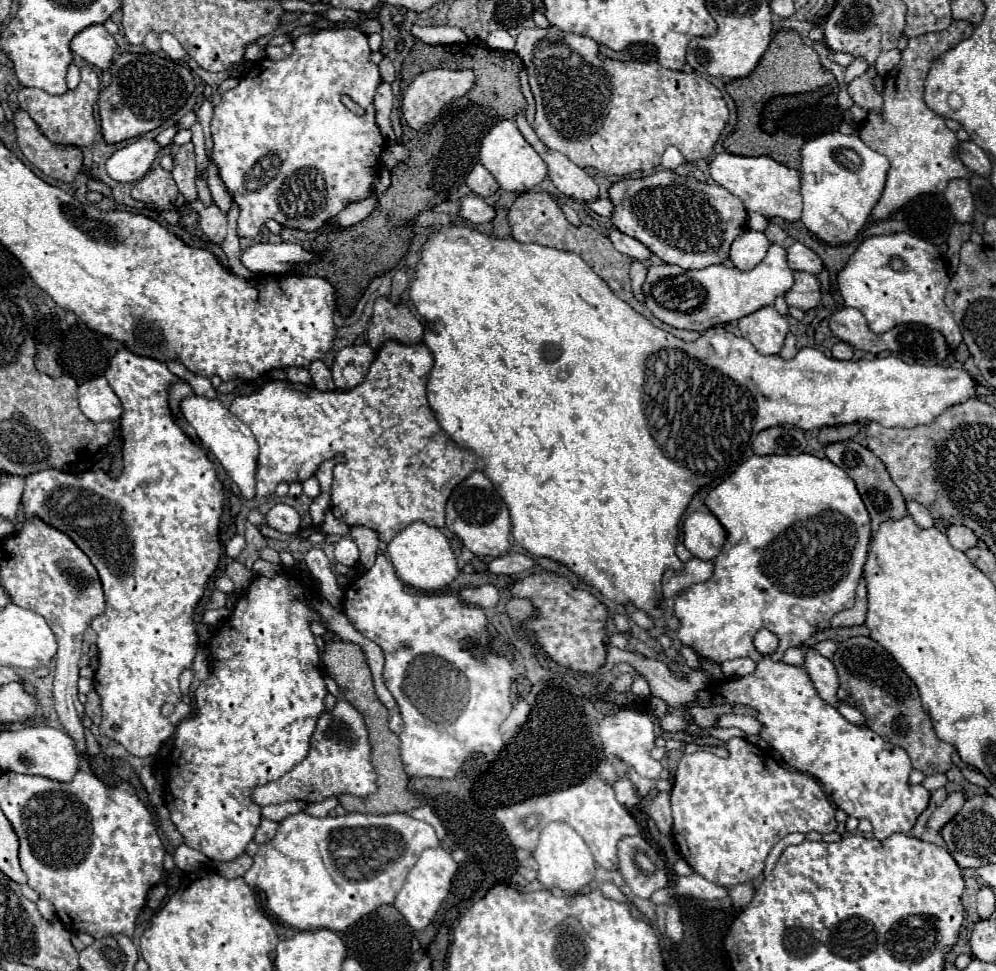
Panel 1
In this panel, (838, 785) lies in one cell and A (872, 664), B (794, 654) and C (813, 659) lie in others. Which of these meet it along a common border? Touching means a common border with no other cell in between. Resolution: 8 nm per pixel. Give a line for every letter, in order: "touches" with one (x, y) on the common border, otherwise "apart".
A: touches (892, 743)
B: touches (791, 664)
C: touches (816, 690)

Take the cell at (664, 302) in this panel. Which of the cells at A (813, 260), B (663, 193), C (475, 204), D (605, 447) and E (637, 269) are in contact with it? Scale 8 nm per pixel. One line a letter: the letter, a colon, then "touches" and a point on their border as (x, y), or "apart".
A: touches (787, 260)
B: touches (694, 268)
C: apart
D: touches (712, 327)
E: touches (642, 286)

